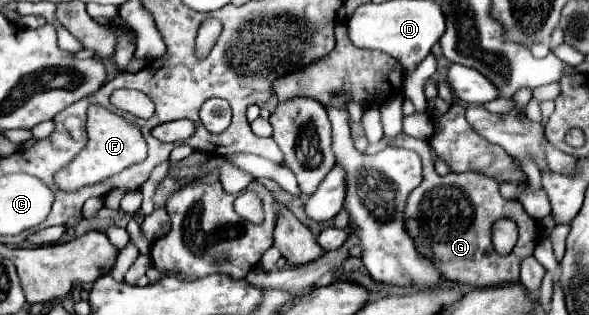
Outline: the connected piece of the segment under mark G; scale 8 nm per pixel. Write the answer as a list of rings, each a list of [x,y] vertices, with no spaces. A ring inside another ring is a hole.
[[[401,133],[401,137],[397,137],[393,143],[403,149],[413,149],[423,161],[423,181],[411,191],[405,207],[405,229],[415,241],[417,249],[423,255],[433,257],[433,263],[439,267],[447,281],[479,289],[519,283],[521,261],[533,253],[541,237],[539,221],[529,217],[521,203],[503,199],[499,195],[499,183],[493,179],[481,177],[479,173],[439,177],[433,169],[435,155],[427,141]],[[501,217],[511,217],[519,225],[519,241],[509,255],[499,255],[491,243],[491,227]]]

